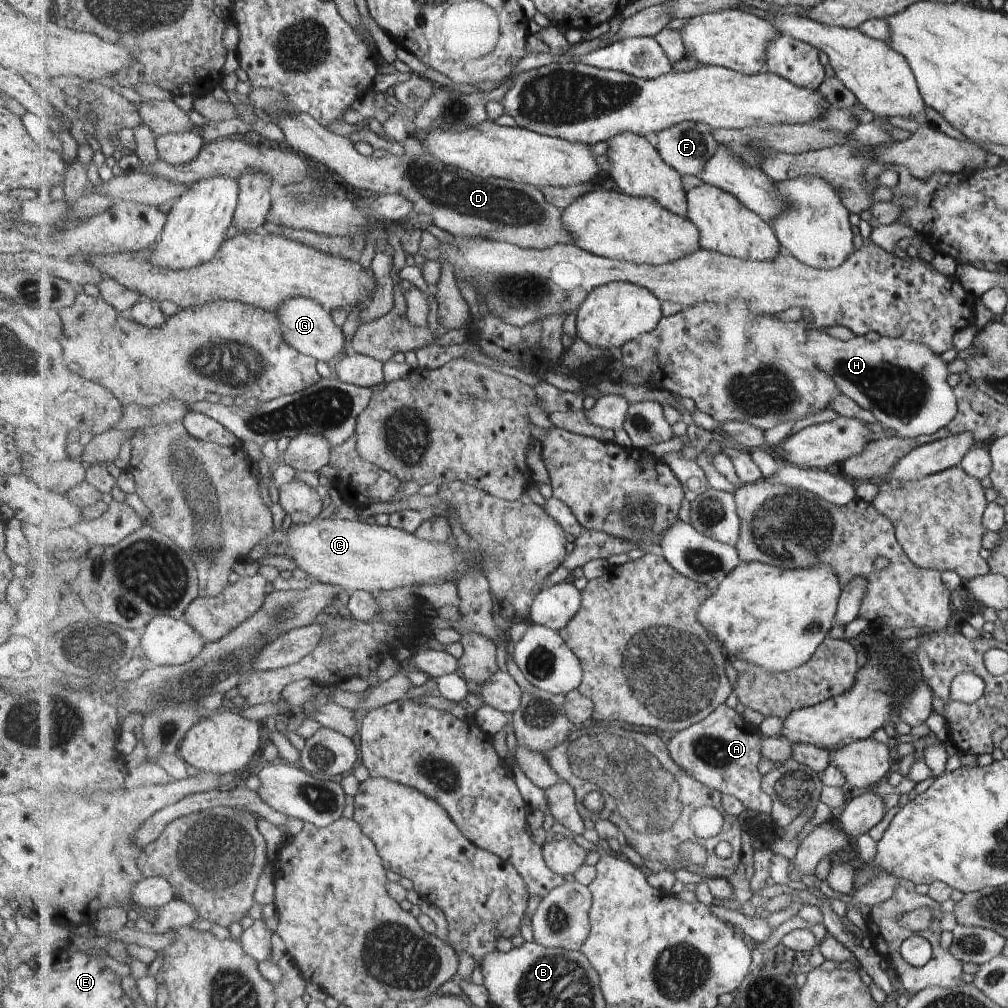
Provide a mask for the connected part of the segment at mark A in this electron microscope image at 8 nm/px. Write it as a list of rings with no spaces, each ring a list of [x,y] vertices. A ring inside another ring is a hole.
[[[722,704],[703,722],[677,731],[667,747],[680,768],[705,786],[720,790],[723,795],[736,796],[746,808],[756,810],[759,814],[771,814],[774,799],[762,789],[760,765],[764,757],[763,745],[759,729],[745,722],[737,710]]]

